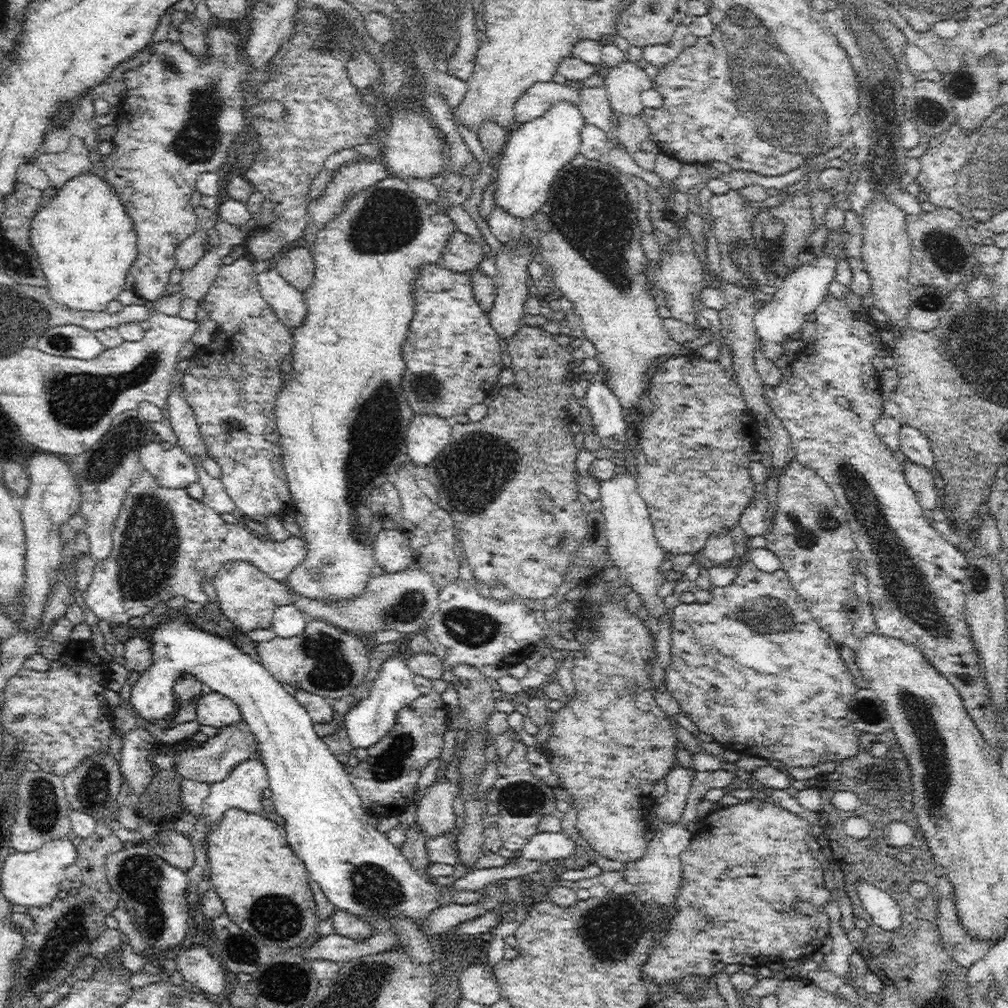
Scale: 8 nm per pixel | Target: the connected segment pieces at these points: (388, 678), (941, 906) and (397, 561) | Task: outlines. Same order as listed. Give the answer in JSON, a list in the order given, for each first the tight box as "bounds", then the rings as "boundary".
[{"bounds":[344,650,421,750],"boundary":[[[399,650],[390,658],[386,658],[381,664],[382,668],[380,668],[368,696],[357,702],[354,708],[349,709],[345,714],[344,726],[353,749],[364,748],[367,750],[384,739],[386,734],[392,730],[392,726],[396,724],[398,711],[421,696],[415,685],[415,675],[409,670],[406,658],[407,656]]]},{"bounds":[937,892,997,969],"boundary":[[[953,892],[942,897],[938,903],[937,923],[940,939],[946,951],[951,954],[952,959],[967,969],[984,958],[991,947],[997,944],[997,940],[975,940],[965,932],[964,926],[960,923],[958,909],[954,903]]]},{"bounds":[374,528,414,573],"boundary":[[[399,528],[382,529],[374,544],[374,560],[386,573],[402,572],[414,562],[406,533]]]}]

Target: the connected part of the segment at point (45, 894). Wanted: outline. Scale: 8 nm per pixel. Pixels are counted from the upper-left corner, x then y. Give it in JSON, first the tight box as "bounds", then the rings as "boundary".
{"bounds":[2,837,77,907],"boundary":[[[69,837],[45,842],[32,852],[11,851],[2,868],[2,895],[13,905],[33,907],[50,904],[62,889],[60,882],[65,879],[66,867],[74,864],[76,857],[77,847]]]}

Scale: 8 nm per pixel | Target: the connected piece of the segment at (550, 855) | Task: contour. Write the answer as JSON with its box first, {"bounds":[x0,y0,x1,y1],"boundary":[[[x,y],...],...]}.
{"bounds":[517,832,576,862],"boundary":[[[558,832],[533,833],[517,853],[522,859],[541,860],[542,862],[558,860],[572,856],[576,843]]]}

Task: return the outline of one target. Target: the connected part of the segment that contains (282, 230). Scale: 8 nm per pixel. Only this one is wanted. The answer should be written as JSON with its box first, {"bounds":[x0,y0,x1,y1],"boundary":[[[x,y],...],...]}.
{"bounds":[243,6,377,264],"boundary":[[[299,6],[299,16],[295,19],[294,24],[294,27],[296,27],[295,36],[291,37],[291,40],[287,41],[269,62],[270,67],[274,65],[276,70],[270,74],[270,78],[268,78],[266,82],[262,82],[259,91],[256,93],[256,97],[260,99],[260,102],[272,99],[284,104],[284,106],[286,106],[286,116],[284,116],[284,118],[280,121],[263,121],[263,119],[258,119],[253,123],[254,128],[258,133],[258,142],[265,153],[255,154],[251,168],[248,169],[243,176],[248,182],[250,182],[256,191],[261,192],[265,198],[269,198],[273,201],[273,212],[276,218],[269,225],[257,227],[257,232],[248,233],[246,236],[243,246],[248,250],[248,256],[250,256],[251,259],[264,260],[273,264],[275,259],[279,257],[284,250],[301,244],[304,228],[306,228],[306,212],[309,204],[307,198],[308,191],[310,190],[310,184],[312,184],[312,180],[314,180],[316,174],[323,169],[324,160],[326,160],[330,154],[334,154],[334,152],[338,152],[339,150],[344,150],[344,148],[352,148],[357,144],[368,143],[368,136],[377,132],[377,121],[375,118],[374,107],[366,105],[362,97],[359,95],[358,88],[356,88],[356,85],[352,83],[350,77],[347,75],[346,62],[348,62],[348,59],[352,58],[354,54],[368,54],[368,48],[366,48],[364,39],[356,33],[355,28],[353,28],[351,24],[352,23],[350,23],[350,21],[346,21],[342,15],[334,15],[334,13],[328,14],[324,11],[320,11],[320,9]]]}

